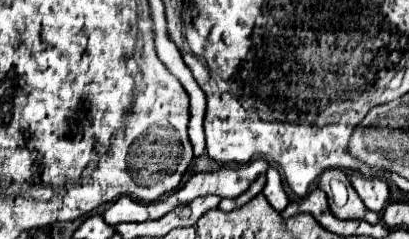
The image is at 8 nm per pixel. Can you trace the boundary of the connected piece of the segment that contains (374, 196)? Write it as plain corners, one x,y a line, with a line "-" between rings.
350,175
350,183
364,201
364,205
370,211
380,213
388,201
388,185
378,177
362,177
362,175

